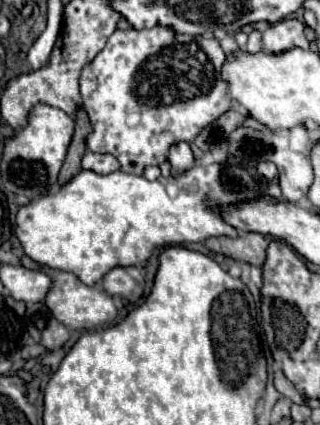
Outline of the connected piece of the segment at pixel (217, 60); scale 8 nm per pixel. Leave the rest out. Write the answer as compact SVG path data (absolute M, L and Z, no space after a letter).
M169 27L153 29L117 29L105 49L81 71L83 107L91 119L93 133L87 137L87 147L95 153L109 153L121 163L121 171L141 175L147 165L161 165L167 159L169 147L185 141L191 143L209 123L231 109L227 85L221 77L225 53L219 41L211 35L181 35Z

